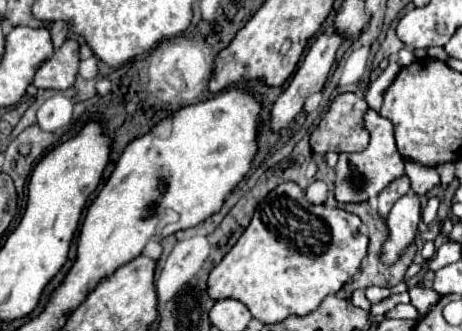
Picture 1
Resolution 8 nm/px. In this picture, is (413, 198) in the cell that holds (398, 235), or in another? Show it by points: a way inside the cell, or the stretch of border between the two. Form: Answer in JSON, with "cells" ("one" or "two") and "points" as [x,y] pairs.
{"cells":"one","points":[[406,217]]}

